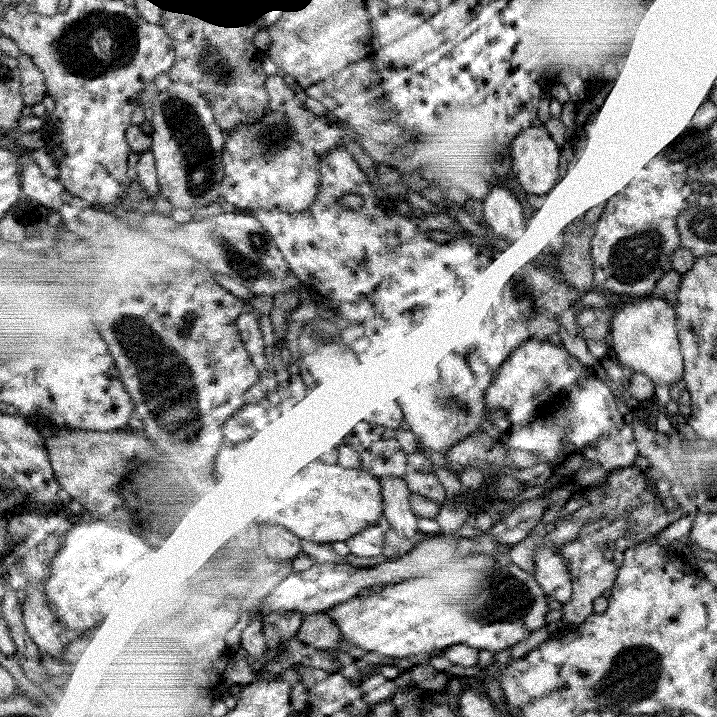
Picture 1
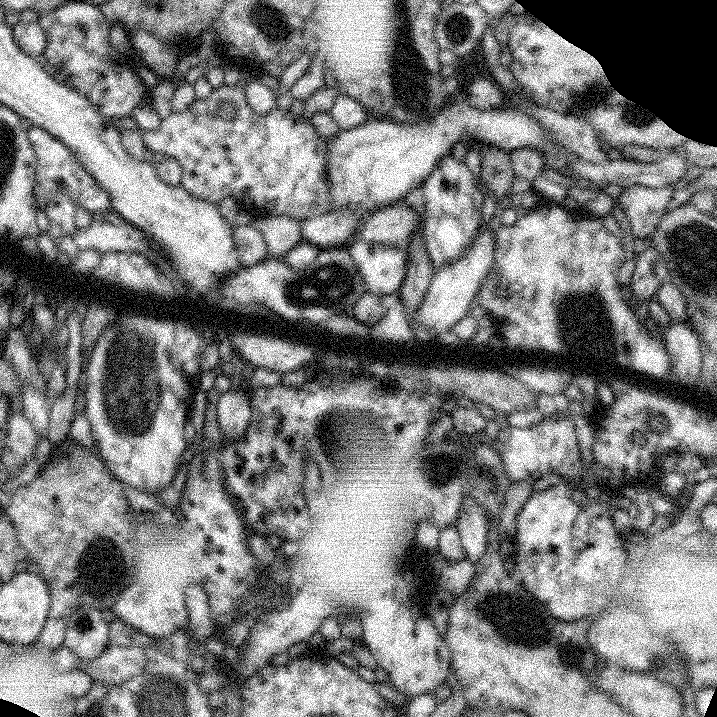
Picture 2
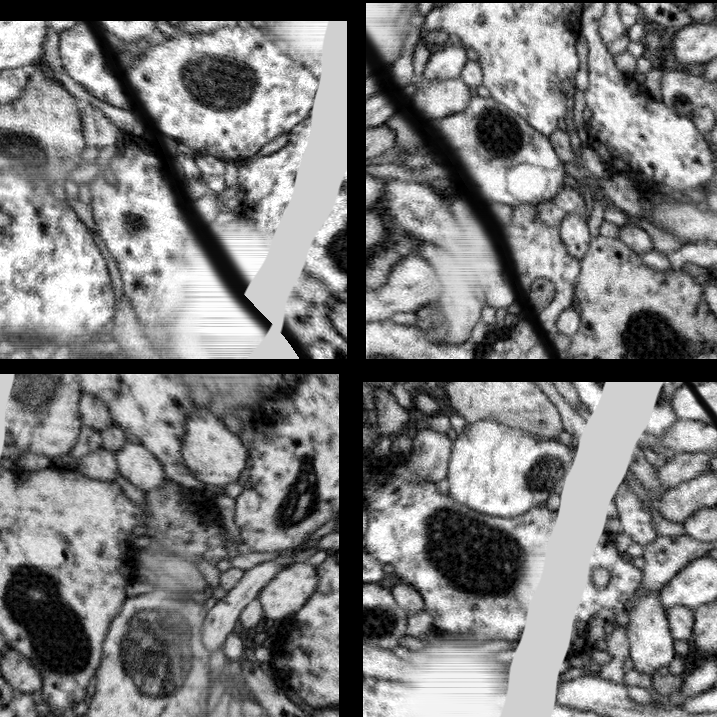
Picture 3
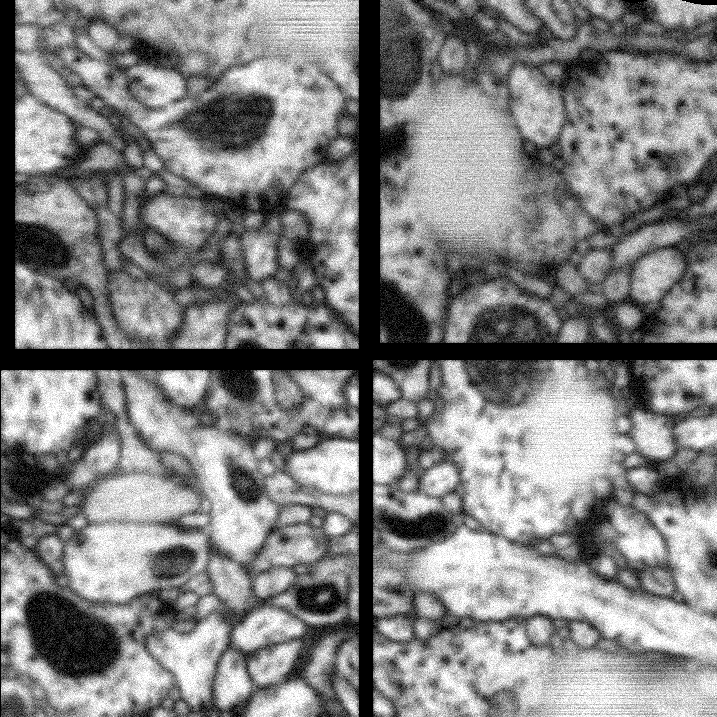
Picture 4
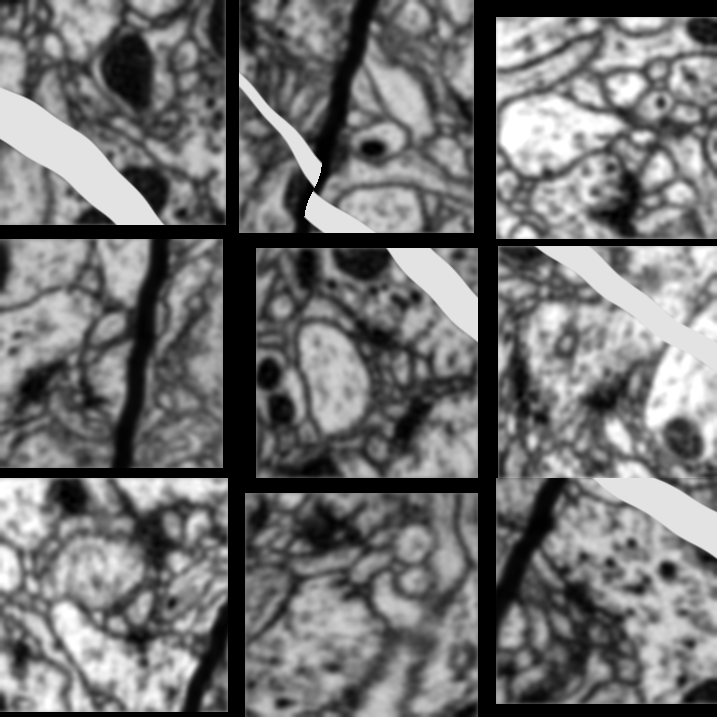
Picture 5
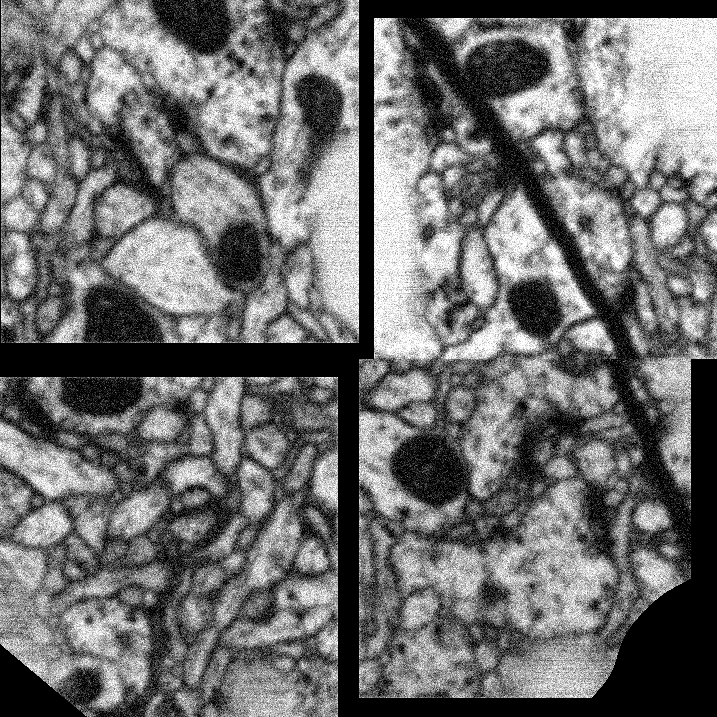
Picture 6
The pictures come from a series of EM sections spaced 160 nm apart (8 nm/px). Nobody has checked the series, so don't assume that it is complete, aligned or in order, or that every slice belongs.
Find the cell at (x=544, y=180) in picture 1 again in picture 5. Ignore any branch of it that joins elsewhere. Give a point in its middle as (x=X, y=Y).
(x=386, y=213)

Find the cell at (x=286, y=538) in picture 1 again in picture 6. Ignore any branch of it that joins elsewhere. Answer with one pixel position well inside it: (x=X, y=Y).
(x=299, y=274)

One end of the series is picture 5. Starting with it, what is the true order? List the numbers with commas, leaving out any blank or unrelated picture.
5, 2, 4, 3, 6, 1

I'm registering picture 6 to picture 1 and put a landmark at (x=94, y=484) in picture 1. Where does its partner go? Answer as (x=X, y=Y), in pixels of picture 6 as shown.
(x=193, y=203)

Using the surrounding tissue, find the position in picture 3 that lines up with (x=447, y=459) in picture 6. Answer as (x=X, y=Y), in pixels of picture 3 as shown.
(x=499, y=119)

